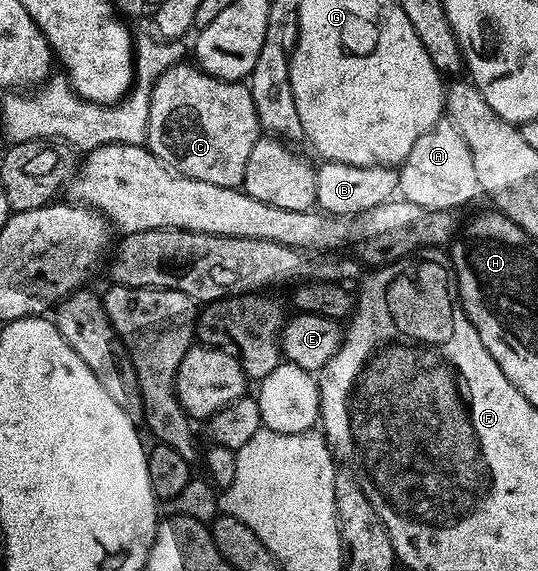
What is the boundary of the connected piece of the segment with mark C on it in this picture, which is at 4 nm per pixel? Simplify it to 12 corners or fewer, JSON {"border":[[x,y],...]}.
{"border":[[184,61],[153,85],[145,146],[242,188],[260,138],[246,82]]}

